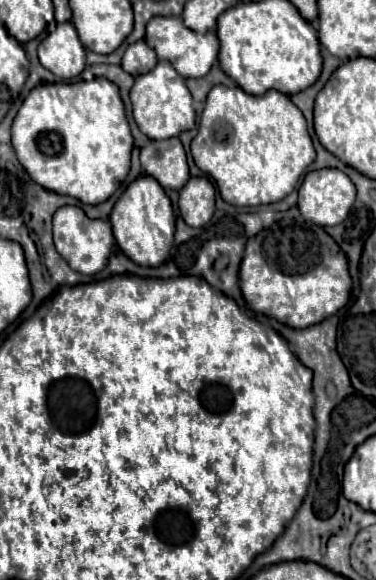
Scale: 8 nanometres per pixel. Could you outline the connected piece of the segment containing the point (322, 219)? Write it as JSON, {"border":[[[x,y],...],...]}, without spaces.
{"border":[[[321,168],[313,170],[305,176],[301,188],[299,188],[299,210],[301,216],[317,226],[335,226],[349,214],[351,206],[355,202],[355,188],[347,174],[343,174],[337,168]]]}

